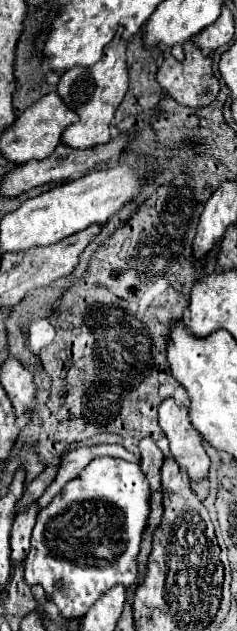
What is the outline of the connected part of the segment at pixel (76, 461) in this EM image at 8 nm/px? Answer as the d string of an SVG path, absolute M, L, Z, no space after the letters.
M88 445L88 447L72 449L72 451L68 451L68 453L62 455L62 459L60 459L62 467L56 467L56 477L54 477L54 481L50 483L50 487L44 491L44 495L38 499L38 507L44 509L44 507L62 491L62 487L64 487L70 479L74 479L74 477L78 477L78 475L82 473L82 469L84 469L92 459L104 457L104 455L108 455L108 457L120 457L120 459L126 459L126 461L130 462L139 461L138 456L128 453L122 445Z

